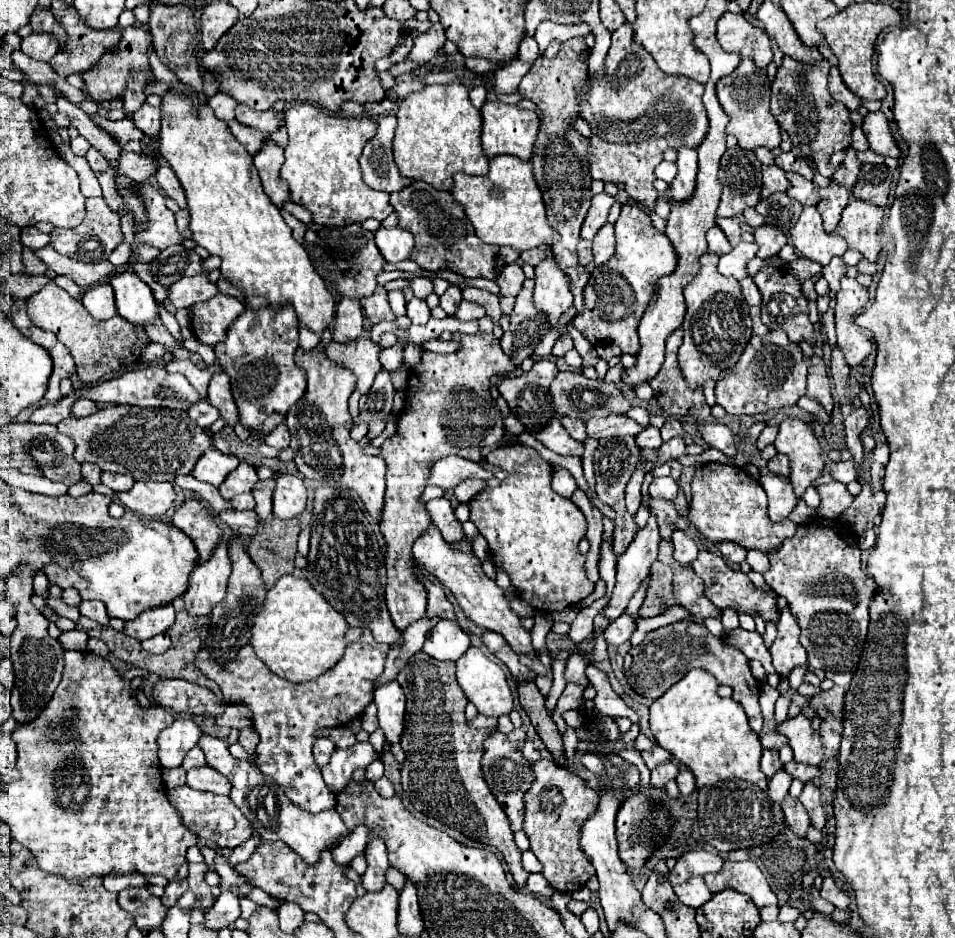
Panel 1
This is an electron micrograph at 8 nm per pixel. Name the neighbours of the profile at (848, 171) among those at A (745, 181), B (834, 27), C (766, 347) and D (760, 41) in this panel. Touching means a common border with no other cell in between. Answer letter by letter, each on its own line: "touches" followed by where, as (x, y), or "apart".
A: apart
B: apart
C: apart
D: apart

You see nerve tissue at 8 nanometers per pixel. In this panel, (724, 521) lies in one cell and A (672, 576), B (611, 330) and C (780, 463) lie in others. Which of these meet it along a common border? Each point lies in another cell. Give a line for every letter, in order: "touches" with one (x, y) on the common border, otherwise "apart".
A: apart
B: apart
C: apart

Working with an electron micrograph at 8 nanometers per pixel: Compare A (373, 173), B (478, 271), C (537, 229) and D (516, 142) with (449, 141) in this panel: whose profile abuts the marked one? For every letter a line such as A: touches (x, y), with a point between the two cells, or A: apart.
A: touches (392, 152)
B: touches (432, 185)
C: touches (469, 174)
D: touches (480, 135)

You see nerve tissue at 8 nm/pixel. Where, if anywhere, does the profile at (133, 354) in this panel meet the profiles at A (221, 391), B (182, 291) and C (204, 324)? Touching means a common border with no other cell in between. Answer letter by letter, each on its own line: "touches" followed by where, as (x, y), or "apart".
A: apart
B: apart
C: apart

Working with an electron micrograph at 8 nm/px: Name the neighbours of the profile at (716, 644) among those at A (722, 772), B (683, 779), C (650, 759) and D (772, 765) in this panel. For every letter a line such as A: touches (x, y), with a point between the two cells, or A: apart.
A: touches (685, 674)
B: apart
C: apart
D: apart

